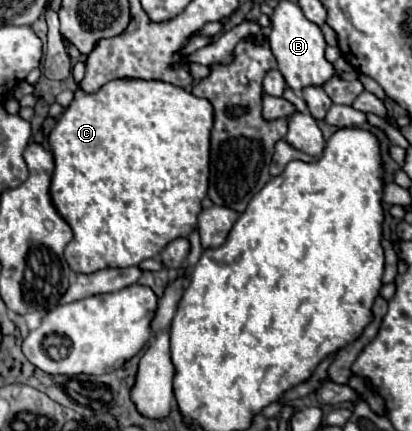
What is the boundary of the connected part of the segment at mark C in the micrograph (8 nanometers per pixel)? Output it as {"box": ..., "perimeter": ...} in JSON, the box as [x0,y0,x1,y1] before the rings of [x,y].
{"box":[48,78,214,274],"perimeter":[[[118,78],[106,82],[98,92],[86,94],[77,87],[74,92],[72,104],[64,110],[54,130],[48,134],[48,144],[54,154],[54,174],[52,174],[52,186],[50,196],[60,212],[60,216],[70,224],[74,238],[66,246],[66,262],[74,272],[90,274],[104,268],[130,268],[138,266],[146,258],[158,256],[166,244],[170,244],[176,238],[186,238],[198,228],[198,214],[202,212],[202,200],[208,190],[208,174],[210,174],[210,130],[214,124],[214,108],[206,98],[198,98],[192,92],[186,92],[180,86],[158,82],[158,80],[140,80],[140,78]]]}

